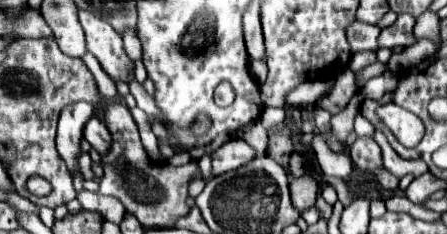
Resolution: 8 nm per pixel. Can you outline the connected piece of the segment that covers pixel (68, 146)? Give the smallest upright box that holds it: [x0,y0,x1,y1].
[57,102,93,192]

